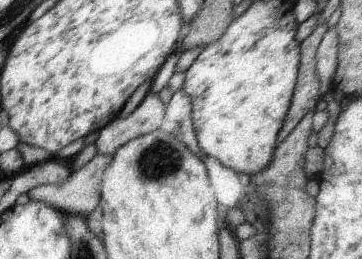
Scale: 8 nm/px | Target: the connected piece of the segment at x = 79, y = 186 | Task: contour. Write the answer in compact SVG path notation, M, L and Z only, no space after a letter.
M98 153L88 164L72 174L60 186L42 186L44 196L40 192L40 200L53 205L64 214L78 214L88 216L100 204L103 174L113 156Z

